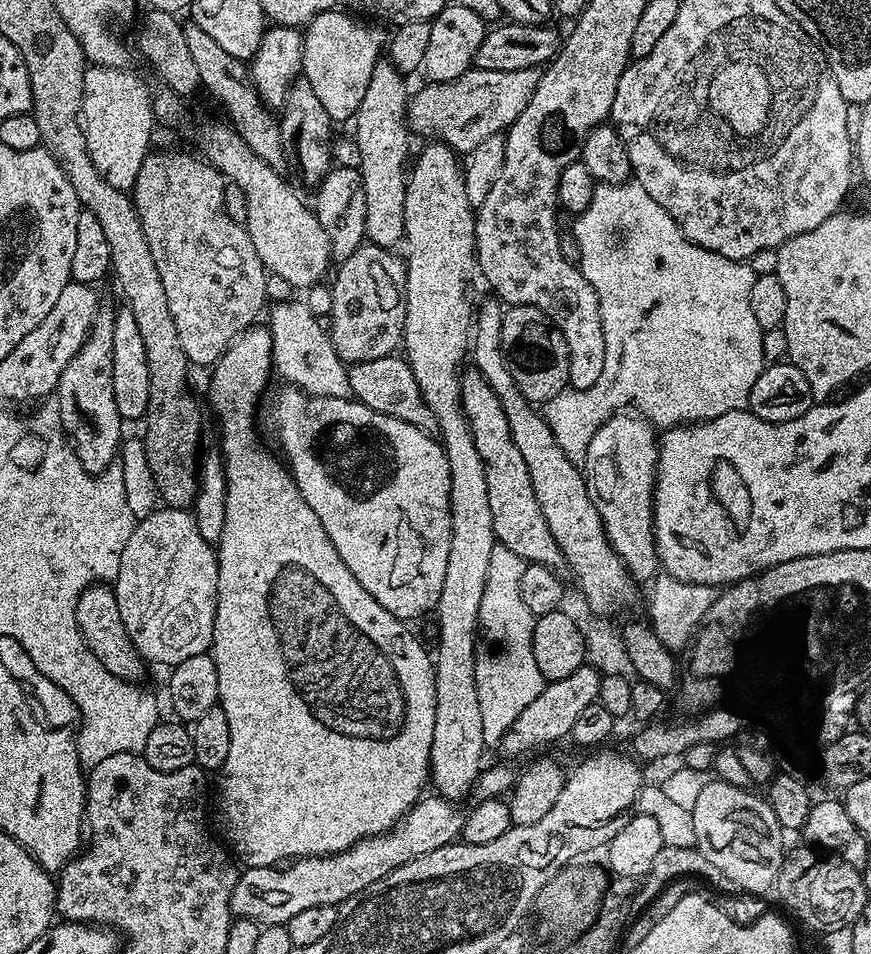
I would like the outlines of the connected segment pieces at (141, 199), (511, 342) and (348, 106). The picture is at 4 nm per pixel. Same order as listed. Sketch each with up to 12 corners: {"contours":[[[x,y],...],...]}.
{"contours":[[[149,151],[130,195],[189,365],[265,311],[226,181]],[[536,307],[505,309],[515,385],[543,406],[569,387],[569,347]],[[344,10],[303,29],[303,79],[333,122],[362,106],[386,36]]]}

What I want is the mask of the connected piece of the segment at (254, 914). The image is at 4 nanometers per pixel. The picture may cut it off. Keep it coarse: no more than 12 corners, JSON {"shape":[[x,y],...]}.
{"shape":[[421,795],[345,852],[245,867],[233,917],[287,925],[457,843],[465,809]]}

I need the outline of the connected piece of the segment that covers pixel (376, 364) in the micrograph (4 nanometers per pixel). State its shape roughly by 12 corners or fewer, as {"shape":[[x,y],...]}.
{"shape":[[403,355],[348,368],[352,396],[429,434],[437,431]]}

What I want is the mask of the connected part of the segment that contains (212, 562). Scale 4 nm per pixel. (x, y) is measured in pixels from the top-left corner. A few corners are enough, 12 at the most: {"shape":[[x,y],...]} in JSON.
{"shape":[[160,507],[113,592],[143,659],[212,644],[218,568],[195,517]]}

